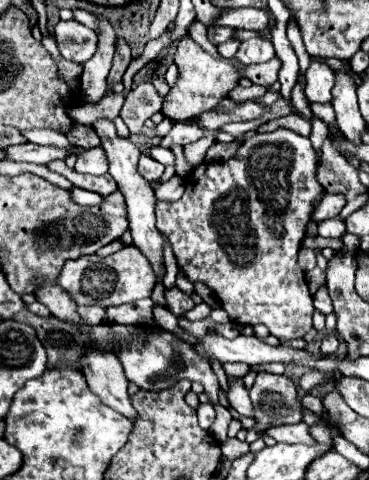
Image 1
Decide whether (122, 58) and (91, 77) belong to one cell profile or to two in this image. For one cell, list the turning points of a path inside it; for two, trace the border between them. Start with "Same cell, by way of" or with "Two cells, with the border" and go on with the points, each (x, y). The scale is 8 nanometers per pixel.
Two cells, with the border (109, 87), (109, 82), (107, 81), (107, 79), (111, 70), (111, 65), (115, 54), (115, 47)

